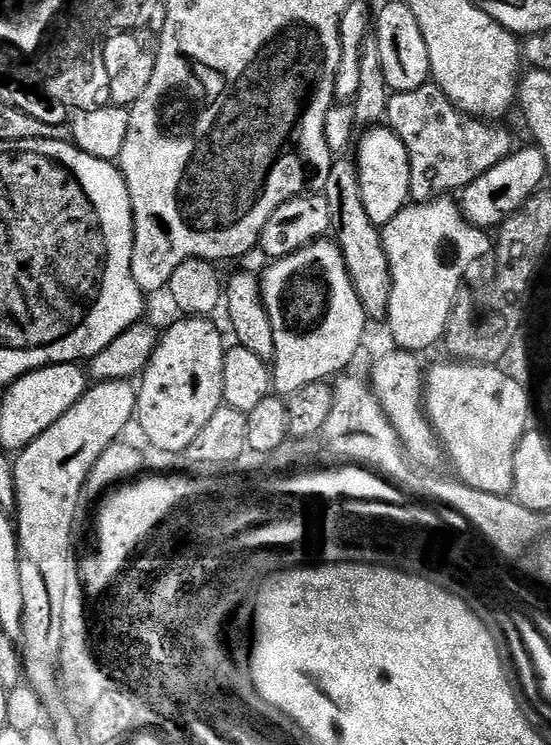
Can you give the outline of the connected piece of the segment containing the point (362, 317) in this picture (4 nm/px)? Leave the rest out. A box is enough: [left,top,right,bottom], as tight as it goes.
[259,238,370,398]

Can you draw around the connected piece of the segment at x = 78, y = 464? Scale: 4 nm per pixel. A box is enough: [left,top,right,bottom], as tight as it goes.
[14,380,136,705]

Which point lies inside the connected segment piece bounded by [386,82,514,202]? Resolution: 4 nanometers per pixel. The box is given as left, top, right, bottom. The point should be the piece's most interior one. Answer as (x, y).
(447, 149)

